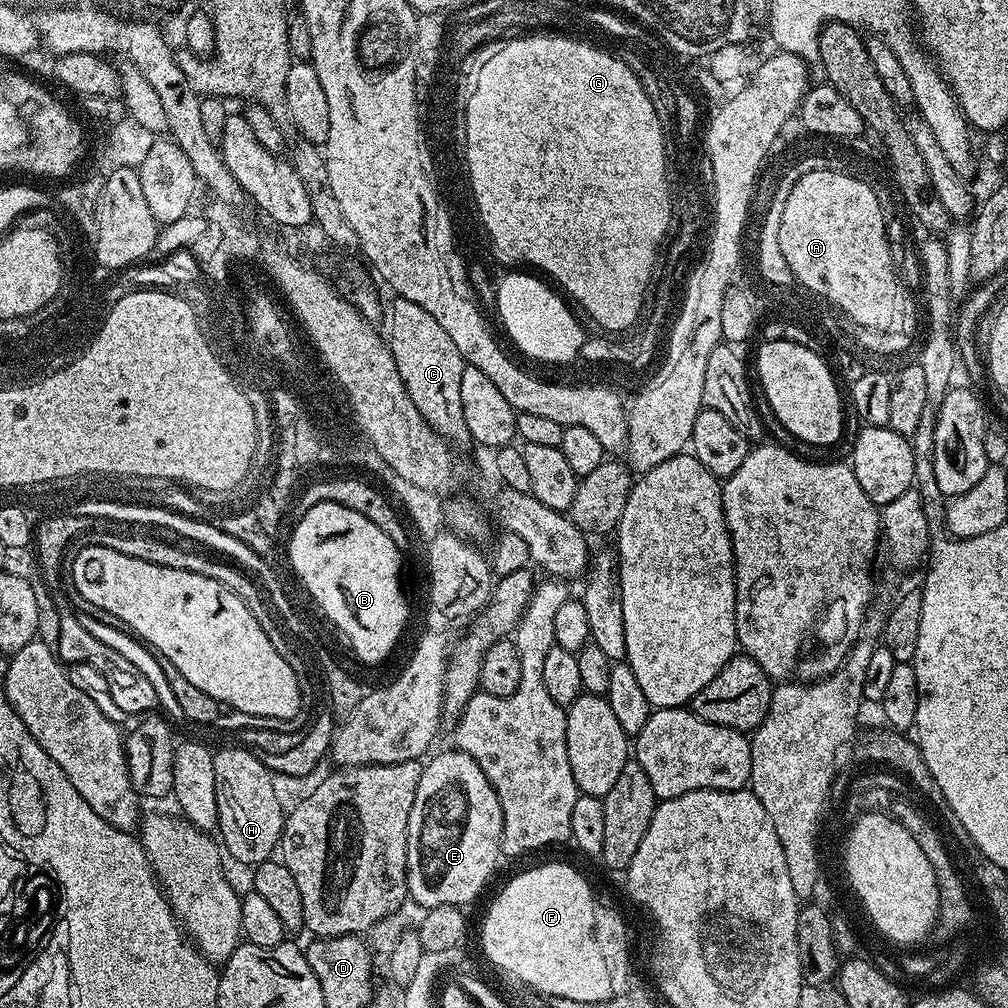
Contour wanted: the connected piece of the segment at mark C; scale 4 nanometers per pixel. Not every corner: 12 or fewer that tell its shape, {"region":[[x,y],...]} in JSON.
{"region":[[393,301],[386,343],[410,402],[467,441],[466,366],[422,306]]}

